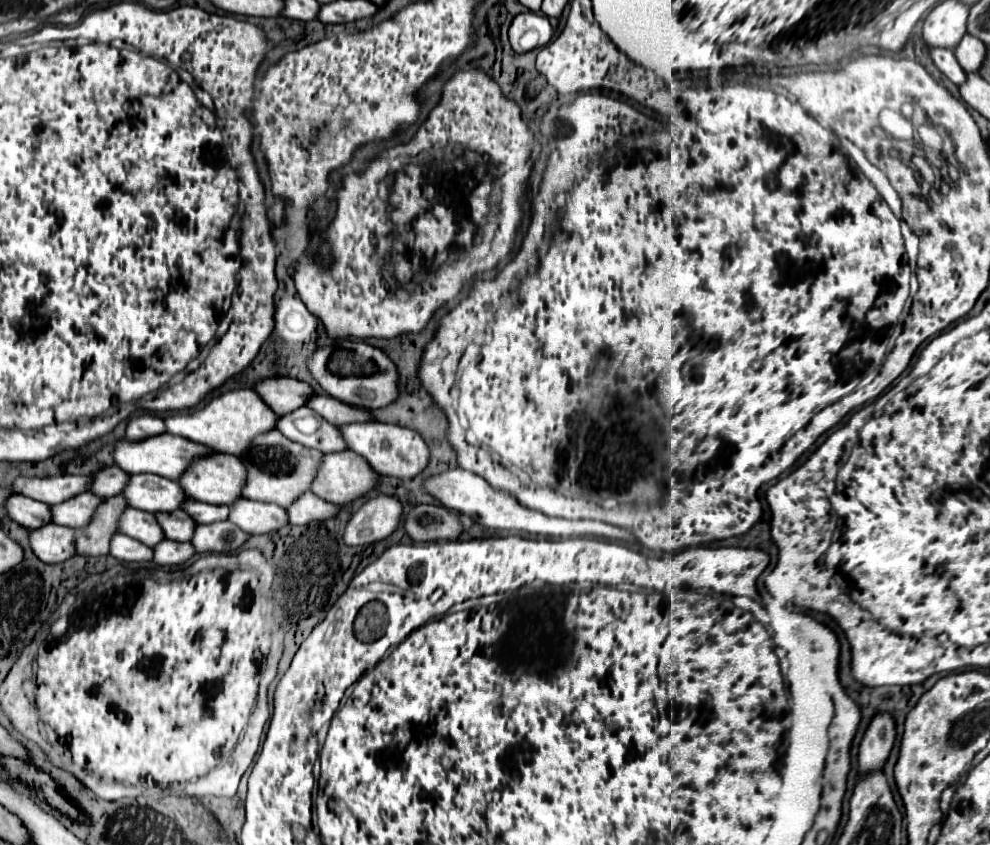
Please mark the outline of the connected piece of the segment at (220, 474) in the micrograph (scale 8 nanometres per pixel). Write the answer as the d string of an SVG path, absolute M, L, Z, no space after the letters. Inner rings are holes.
M213 453L195 459L179 483L191 499L213 505L231 505L233 499L243 497L241 487L245 487L245 465L235 455Z

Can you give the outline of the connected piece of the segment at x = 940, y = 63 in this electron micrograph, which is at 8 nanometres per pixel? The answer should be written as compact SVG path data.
M931 47L931 59L933 63L941 69L941 73L951 79L955 85L961 85L965 83L967 79L967 73L963 71L963 67L957 63L957 57L951 49L937 49L937 47Z

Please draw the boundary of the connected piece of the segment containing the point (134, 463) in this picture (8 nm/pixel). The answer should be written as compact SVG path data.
M165 433L165 435L149 437L139 443L119 441L115 443L113 457L115 457L115 463L127 473L153 473L153 475L161 475L165 479L177 481L185 465L189 465L197 455L205 455L205 451L211 451L211 447L201 447L199 443L189 443L189 439L181 439L179 435Z

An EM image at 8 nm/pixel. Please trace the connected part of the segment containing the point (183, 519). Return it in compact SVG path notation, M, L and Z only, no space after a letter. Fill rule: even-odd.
M181 509L173 513L161 513L157 515L157 521L163 527L167 539L173 539L173 541L191 541L193 527L197 527L197 523Z

